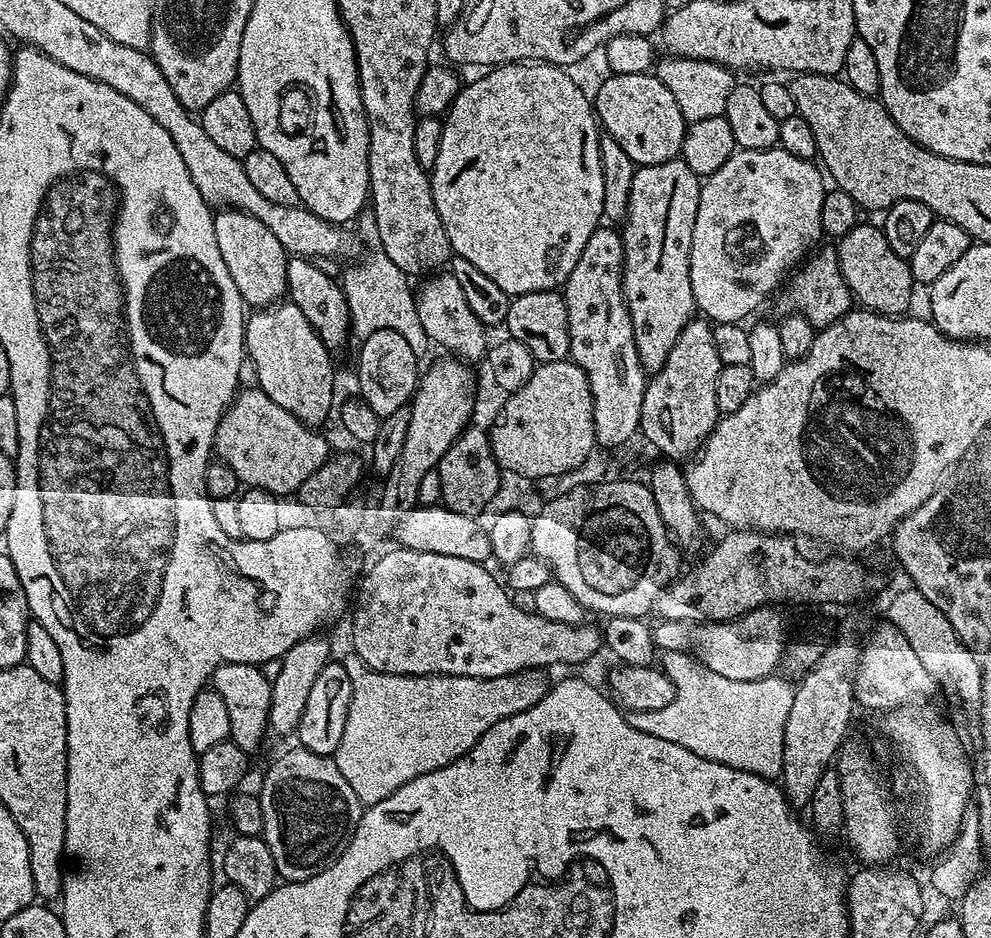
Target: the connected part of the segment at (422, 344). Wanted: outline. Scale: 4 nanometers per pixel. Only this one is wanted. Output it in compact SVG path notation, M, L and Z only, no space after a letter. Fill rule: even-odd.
M366 206L360 212L359 224L362 230L362 240L370 252L363 262L348 267L340 276L341 288L346 298L348 313L351 316L351 331L355 337L358 335L358 338L363 338L376 330L394 330L396 333L402 334L406 342L410 343L416 357L422 358L430 348L430 341L416 311L414 290L410 278L402 270L399 270L398 266L395 266L382 250L377 218L374 217L370 206Z

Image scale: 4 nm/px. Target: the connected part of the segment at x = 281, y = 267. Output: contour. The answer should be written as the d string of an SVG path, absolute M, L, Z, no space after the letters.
M237 208L217 211L212 221L218 254L222 254L222 262L226 262L226 270L230 270L230 278L234 278L234 286L238 286L238 294L242 294L245 305L267 306L277 303L288 290L286 266L290 253L282 246L282 242L278 242L278 238L274 238L270 226L265 226L258 222L258 218Z

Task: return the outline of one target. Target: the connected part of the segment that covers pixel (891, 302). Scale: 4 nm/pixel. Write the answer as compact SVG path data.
M857 223L850 234L839 237L838 255L842 278L846 278L846 286L850 286L852 299L861 309L878 312L882 316L903 317L904 312L912 304L912 288L914 281L908 268L907 259L894 250L890 250L890 242L886 242L883 227L872 224Z

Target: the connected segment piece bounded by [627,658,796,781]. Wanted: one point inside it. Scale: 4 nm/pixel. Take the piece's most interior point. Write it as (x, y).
(742, 724)

